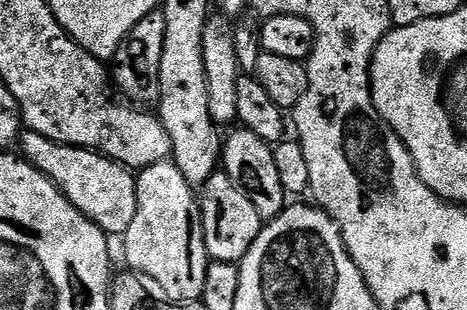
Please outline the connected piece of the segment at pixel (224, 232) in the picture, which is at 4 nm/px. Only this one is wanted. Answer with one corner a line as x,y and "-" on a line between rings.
223,172
211,174
198,194
200,204
200,223
204,233
204,243
208,257
213,262
240,263
250,252
250,244
260,235
262,219
258,216
254,204
239,186
234,185

